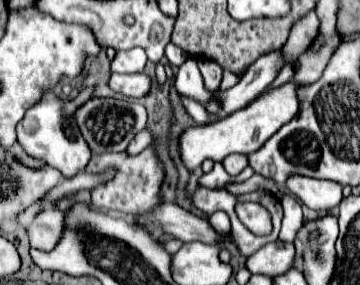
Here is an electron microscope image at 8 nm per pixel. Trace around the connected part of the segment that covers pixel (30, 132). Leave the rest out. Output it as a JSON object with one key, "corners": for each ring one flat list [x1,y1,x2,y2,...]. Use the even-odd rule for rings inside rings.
{"corners":[[44,92,42,100,28,108,24,118,18,122,18,142,22,144,22,148,30,156,40,158,42,162,60,170,64,178,72,178,78,172,82,172,92,156,74,120,74,112,78,110,80,104,82,104,80,98,66,102,64,98,56,98,52,92]]}

